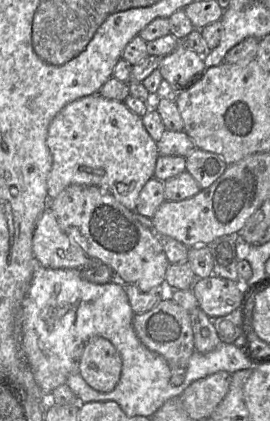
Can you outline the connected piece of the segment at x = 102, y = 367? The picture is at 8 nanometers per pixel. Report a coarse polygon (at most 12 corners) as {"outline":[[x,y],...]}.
{"outline":[[109,340],[86,342],[77,370],[90,387],[109,393],[122,359]]}

